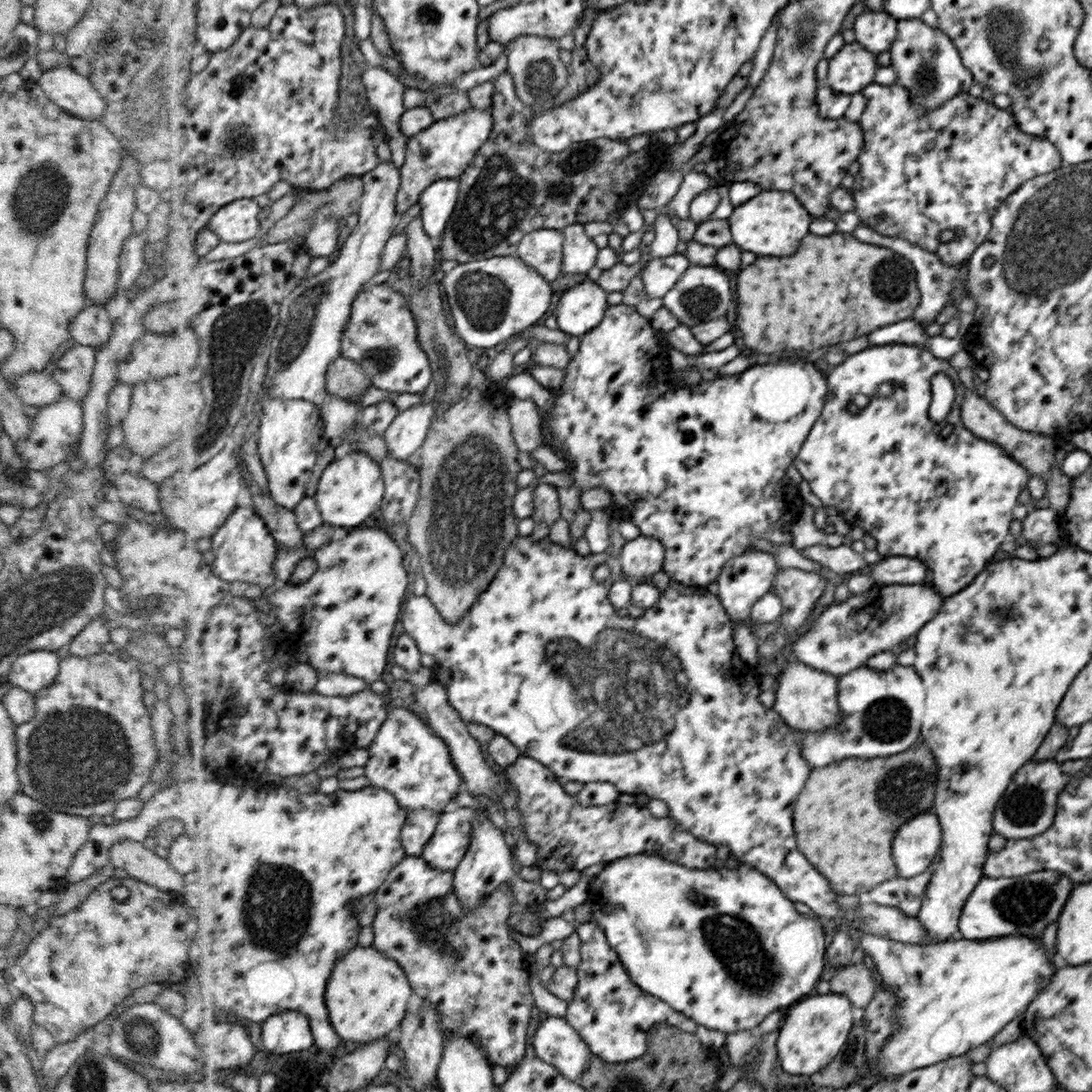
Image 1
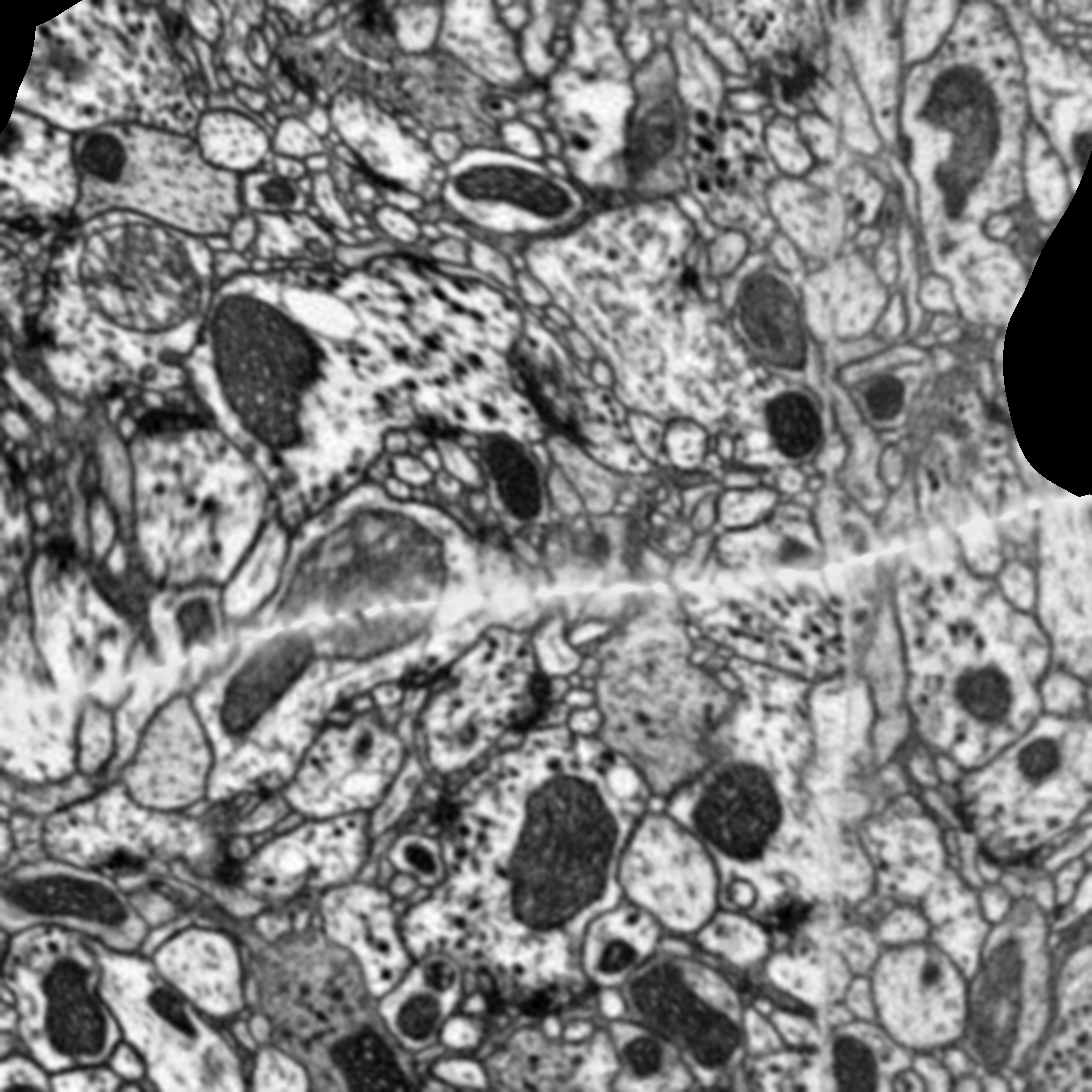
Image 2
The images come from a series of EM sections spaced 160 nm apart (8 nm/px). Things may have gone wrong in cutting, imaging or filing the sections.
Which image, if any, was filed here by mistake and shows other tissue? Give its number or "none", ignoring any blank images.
none

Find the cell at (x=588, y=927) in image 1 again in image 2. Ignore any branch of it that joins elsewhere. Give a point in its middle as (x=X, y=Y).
(x=358, y=917)

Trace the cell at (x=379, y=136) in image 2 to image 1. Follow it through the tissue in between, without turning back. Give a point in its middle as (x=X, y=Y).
(x=579, y=253)

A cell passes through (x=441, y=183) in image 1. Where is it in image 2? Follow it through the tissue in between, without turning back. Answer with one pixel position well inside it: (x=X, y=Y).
(x=521, y=138)

